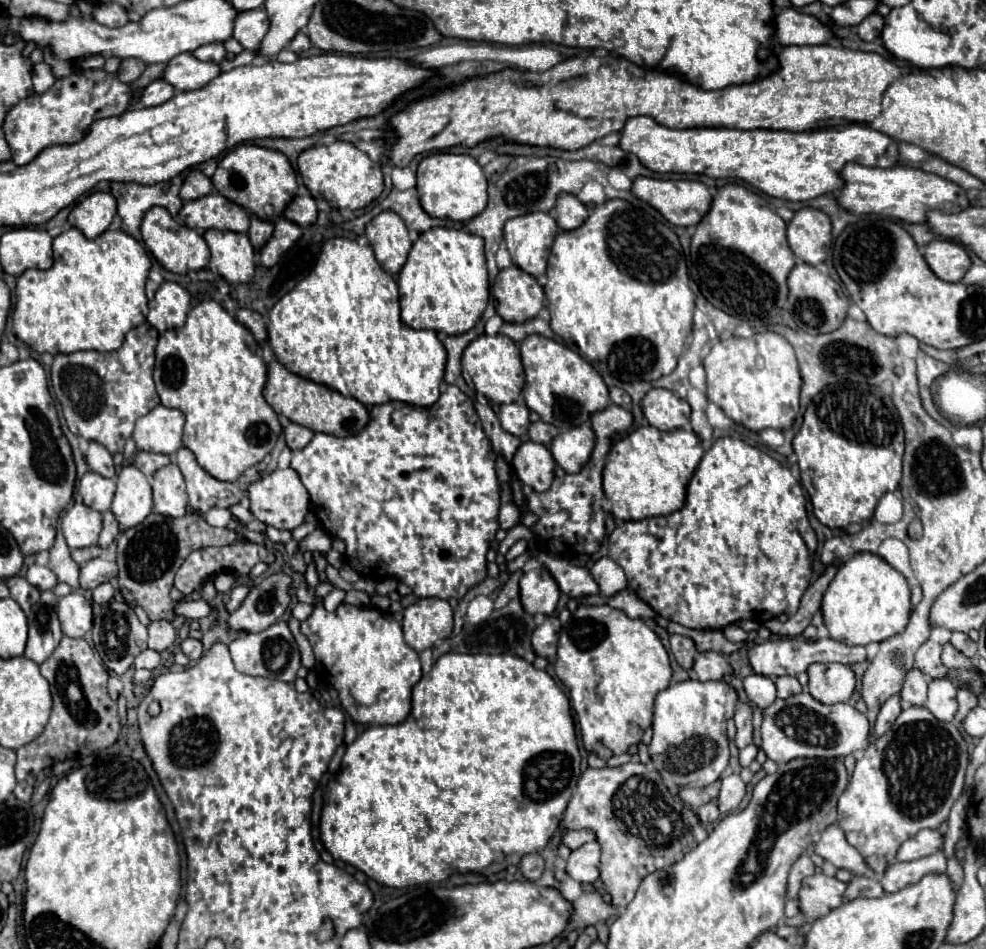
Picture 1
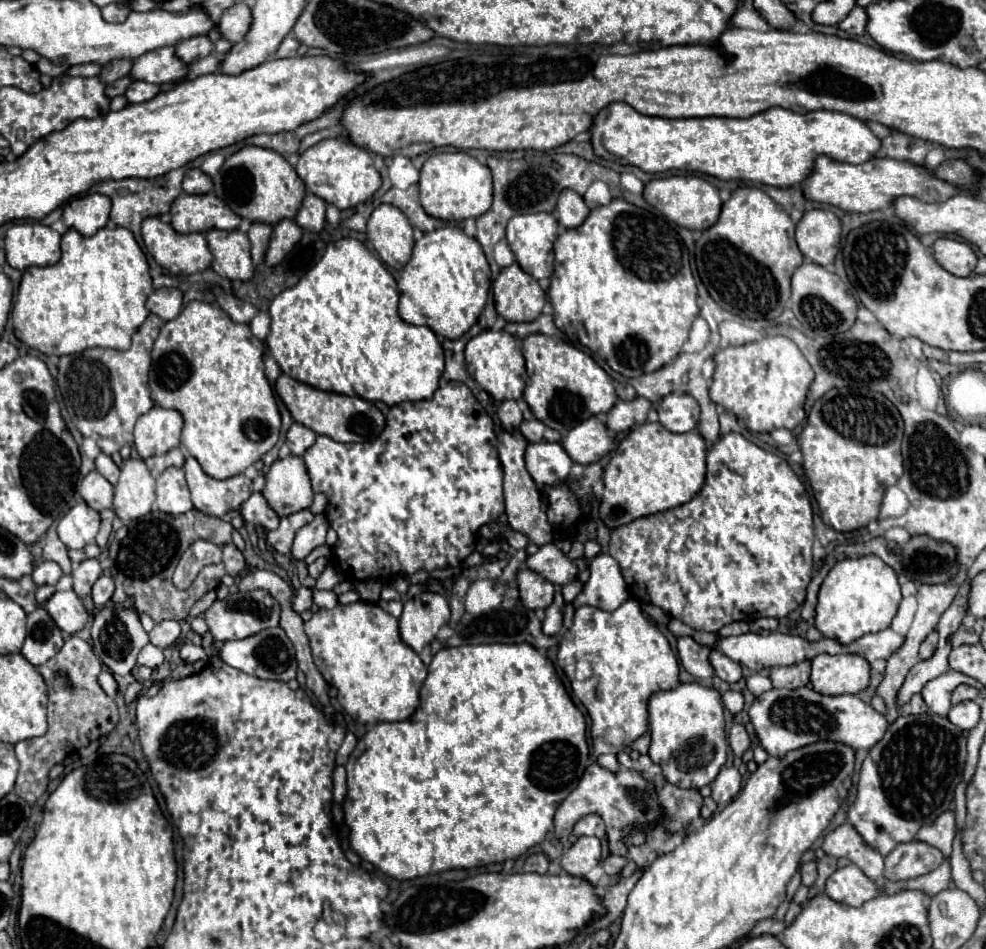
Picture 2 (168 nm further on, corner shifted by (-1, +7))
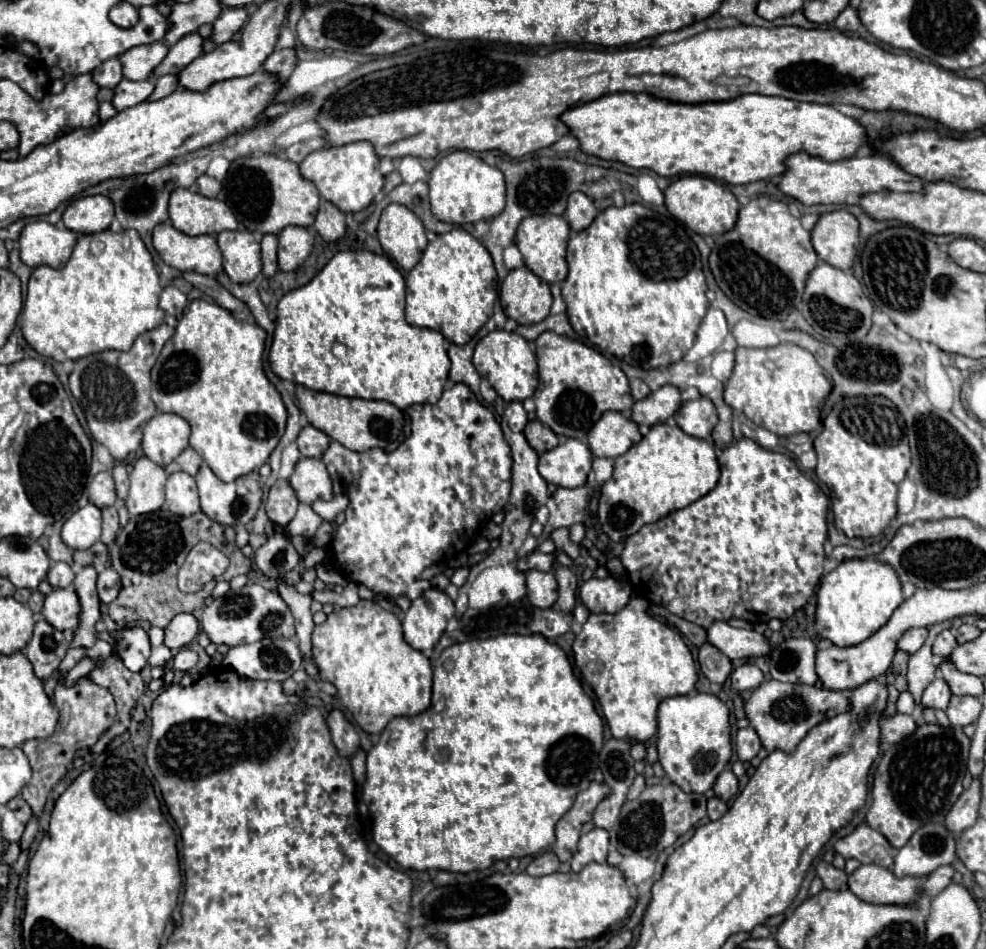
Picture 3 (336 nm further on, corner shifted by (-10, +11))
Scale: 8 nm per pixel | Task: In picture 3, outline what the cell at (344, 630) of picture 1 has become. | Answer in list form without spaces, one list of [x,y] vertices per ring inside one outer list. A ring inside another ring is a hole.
[[[359,601],[359,605],[355,605],[355,607],[341,609],[339,613],[333,611],[333,613],[327,617],[327,621],[325,621],[323,625],[317,625],[317,627],[313,629],[313,661],[315,661],[317,669],[319,669],[319,679],[335,685],[335,689],[337,689],[335,699],[345,707],[345,711],[355,719],[355,723],[357,723],[365,733],[369,733],[369,735],[373,735],[373,733],[381,733],[393,717],[419,715],[419,713],[423,713],[423,711],[431,705],[431,663],[429,663],[429,659],[427,659],[421,651],[413,649],[413,647],[403,639],[401,621],[397,619],[397,615],[393,615],[391,611],[381,609],[381,607],[379,607],[377,603],[373,603],[373,601]]]

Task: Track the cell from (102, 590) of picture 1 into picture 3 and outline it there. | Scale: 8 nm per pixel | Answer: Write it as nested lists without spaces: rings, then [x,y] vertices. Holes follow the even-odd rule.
[[[105,567],[99,573],[99,577],[97,577],[97,593],[99,593],[99,599],[107,605],[107,603],[111,603],[117,597],[119,589],[121,589],[121,581],[119,581],[115,569],[113,567]]]

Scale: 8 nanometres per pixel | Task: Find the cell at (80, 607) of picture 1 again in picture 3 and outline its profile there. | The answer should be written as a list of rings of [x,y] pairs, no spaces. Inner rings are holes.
[[[73,587],[67,589],[55,589],[49,595],[45,595],[45,603],[41,609],[41,615],[49,625],[53,625],[59,631],[77,629],[79,625],[79,599]]]

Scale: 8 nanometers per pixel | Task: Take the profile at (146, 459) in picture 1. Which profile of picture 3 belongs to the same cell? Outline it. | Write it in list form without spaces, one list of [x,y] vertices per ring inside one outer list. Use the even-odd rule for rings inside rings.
[[[187,447],[173,463],[169,463],[169,465],[165,467],[165,471],[167,471],[167,473],[185,471],[185,473],[189,473],[189,475],[195,475],[195,473],[199,471],[199,467],[201,467],[201,457],[199,457],[191,447]]]

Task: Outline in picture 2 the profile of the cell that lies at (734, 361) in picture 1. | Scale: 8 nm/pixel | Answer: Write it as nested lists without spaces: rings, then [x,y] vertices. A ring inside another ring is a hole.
[[[766,335],[760,341],[720,349],[714,355],[714,363],[716,363],[716,369],[714,369],[712,385],[710,385],[712,401],[722,405],[726,411],[734,413],[736,417],[740,417],[750,431],[768,433],[776,427],[794,429],[796,425],[800,425],[806,419],[804,401],[806,401],[808,385],[812,383],[812,367],[808,365],[806,357],[800,353],[798,345],[794,341],[790,341],[788,337]]]

